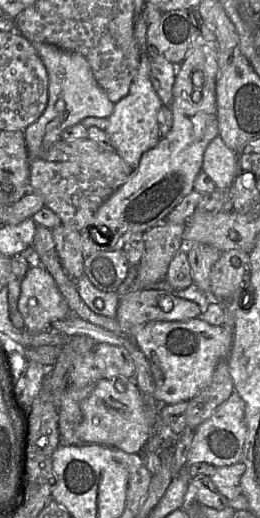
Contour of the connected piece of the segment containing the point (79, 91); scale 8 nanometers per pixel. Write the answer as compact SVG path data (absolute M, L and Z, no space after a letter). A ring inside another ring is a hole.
M32 42L48 74L48 103L41 116L24 129L26 148L30 161L42 156L54 143L62 139L62 133L69 127L81 122L86 117L108 118L113 110L113 103L96 81L87 59L78 52L70 52L52 44Z

